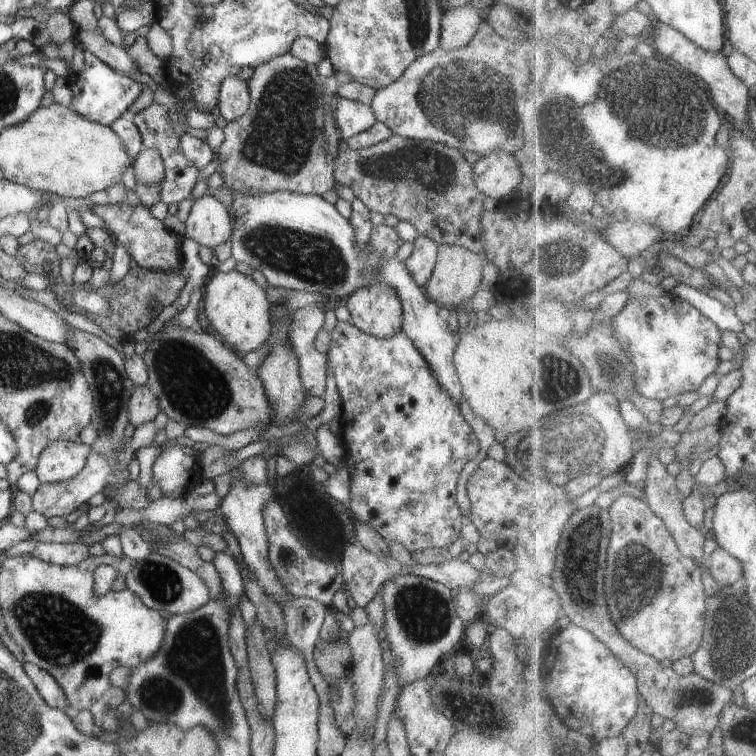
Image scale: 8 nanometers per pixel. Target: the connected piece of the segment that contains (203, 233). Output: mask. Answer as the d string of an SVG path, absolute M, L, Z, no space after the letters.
M203 195L194 199L184 221L184 236L200 246L208 246L214 253L216 246L229 240L233 227L232 217L217 198Z

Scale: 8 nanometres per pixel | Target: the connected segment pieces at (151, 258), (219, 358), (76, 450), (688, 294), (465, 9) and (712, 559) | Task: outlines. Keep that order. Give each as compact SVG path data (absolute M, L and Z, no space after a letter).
M127 200L120 203L107 205L88 206L98 218L104 220L110 234L116 236L115 242L120 247L124 247L132 261L145 269L170 270L181 268L180 243L177 233L169 230L163 221L156 219L142 203L130 205Z
M171 320L164 323L161 330L152 333L148 340L146 351L141 356L149 374L147 385L159 400L160 410L169 419L224 435L259 426L262 421L271 422L271 408L258 374L249 370L240 356L236 356L234 349L212 334L202 331L197 325L192 328L180 327Z
M55 440L40 453L34 472L41 483L71 479L86 466L91 451L91 446L82 442Z
M679 283L672 294L676 294L692 302L704 314L707 314L716 324L723 330L742 329L740 316L736 314L736 310L730 308L724 301L715 299L702 289L694 288L686 283Z
M470 4L444 12L441 18L439 46L445 51L466 46L484 20L483 12L478 6L472 7Z
M720 546L709 556L710 573L722 586L738 584L745 578L744 563Z

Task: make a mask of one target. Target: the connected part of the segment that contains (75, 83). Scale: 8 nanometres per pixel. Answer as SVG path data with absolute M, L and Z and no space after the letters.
M83 51L83 53L84 68L69 77L69 87L73 94L70 108L93 123L109 126L140 96L142 84L119 74L90 51Z

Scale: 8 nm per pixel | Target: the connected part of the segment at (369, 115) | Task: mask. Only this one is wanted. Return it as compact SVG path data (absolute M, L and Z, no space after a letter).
M336 96L334 118L342 140L368 130L377 120L369 104Z

